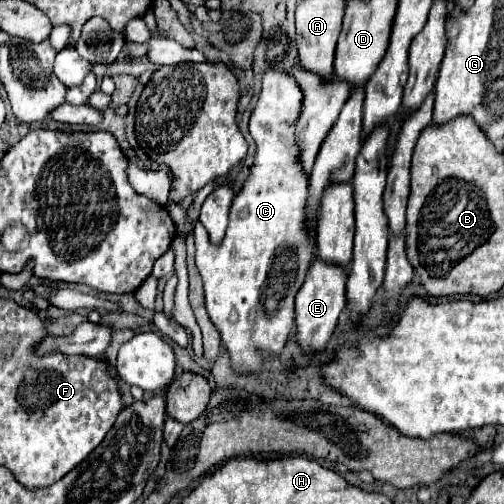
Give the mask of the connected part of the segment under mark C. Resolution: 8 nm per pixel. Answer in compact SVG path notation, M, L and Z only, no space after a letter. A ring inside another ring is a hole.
M277 67L265 69L261 95L249 119L249 133L255 139L257 155L251 173L231 203L227 235L223 243L215 247L209 243L203 225L195 225L195 257L205 285L207 313L221 335L221 343L231 355L233 369L237 373L259 371L263 365L263 353L281 353L295 319L295 293L301 289L311 263L311 245L307 245L307 233L303 233L303 221L307 221L309 173L303 173L303 169L299 169L299 161L295 161L299 155L299 143L295 141L295 121L299 117L301 103L303 93L299 83L287 71ZM227 253L243 253L243 267L239 261L239 273L237 259L231 263Z

